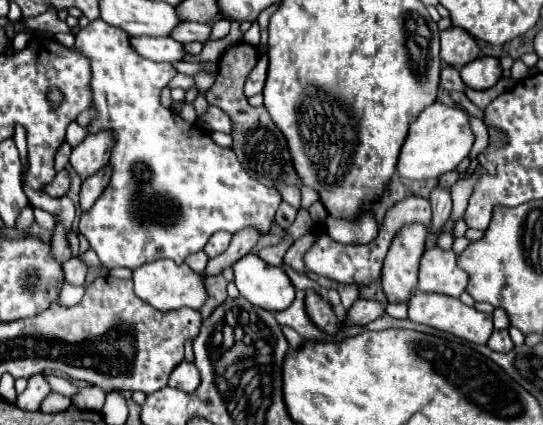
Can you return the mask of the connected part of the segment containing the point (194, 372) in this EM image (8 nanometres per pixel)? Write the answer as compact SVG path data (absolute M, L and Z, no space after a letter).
M187 360L177 364L177 368L173 368L173 372L169 376L169 386L179 388L183 392L195 392L199 384L201 384L199 370L195 368L193 362L187 362Z

